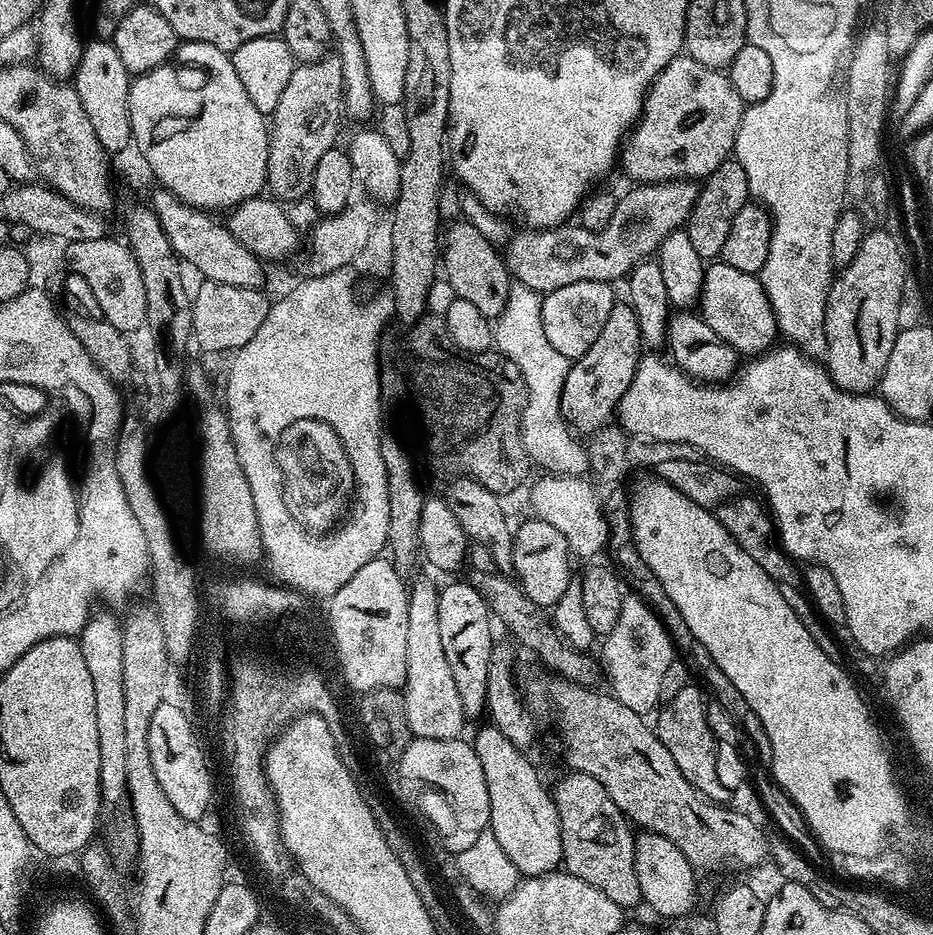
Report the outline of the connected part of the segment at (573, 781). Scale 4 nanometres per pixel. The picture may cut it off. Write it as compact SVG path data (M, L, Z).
M571 770L565 773L556 788L551 789L562 834L563 871L602 891L623 910L639 905L642 895L636 873L637 833L633 825L614 798L606 794L606 786L602 786L598 778Z

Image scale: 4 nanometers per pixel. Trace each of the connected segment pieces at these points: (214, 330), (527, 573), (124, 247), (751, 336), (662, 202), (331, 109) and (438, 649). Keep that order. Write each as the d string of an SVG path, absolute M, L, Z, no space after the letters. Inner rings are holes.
M204 280L192 296L192 335L195 347L204 352L235 353L246 346L265 321L270 300L261 289L242 289L241 286L223 285L222 282Z
M529 518L513 535L514 580L530 602L541 610L551 610L566 586L574 579L573 561L570 559L568 543L562 530L554 530L550 522ZM569 560L569 561L568 561Z
M103 236L90 242L71 242L67 245L67 267L73 272L82 274L88 285L94 290L94 297L98 298L103 319L113 324L122 333L132 334L139 328L145 327L146 314L146 286L142 286L142 270L134 258L127 243L112 240Z
M723 262L709 263L704 270L698 312L704 317L706 326L710 326L710 330L714 330L714 334L725 340L737 354L744 355L745 352L745 357L751 358L777 343L776 315L757 274L746 274Z
M690 180L637 183L624 197L617 199L605 229L595 232L579 222L565 222L557 228L520 230L506 251L511 279L541 294L562 290L562 286L574 286L574 282L612 284L622 280L636 264L647 261L670 233L687 225L699 193L699 187Z
M336 54L320 60L297 63L278 106L270 114L268 137L268 178L266 188L277 201L300 200L312 191L312 175L318 158L337 147L340 114L345 111L342 62Z
M420 580L411 585L406 610L406 678L402 685L406 702L408 731L422 739L454 739L461 735L466 717L462 710L462 698L458 698L458 686L450 675L446 653L442 651L442 637L438 627L437 585Z

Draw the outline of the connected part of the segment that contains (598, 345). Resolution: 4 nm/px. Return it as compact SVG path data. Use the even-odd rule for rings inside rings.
M628 302L613 303L594 346L571 361L560 399L560 413L565 421L573 429L581 428L584 434L591 434L607 425L620 407L622 394L626 394L634 378L641 355L642 343L634 310Z

